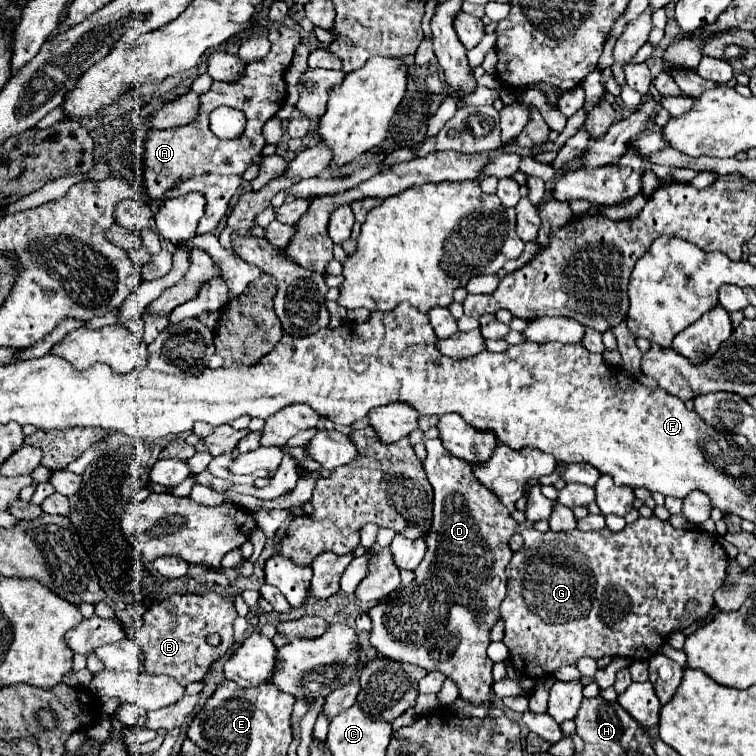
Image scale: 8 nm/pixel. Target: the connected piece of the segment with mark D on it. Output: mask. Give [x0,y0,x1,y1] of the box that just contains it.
[366,439,518,707]

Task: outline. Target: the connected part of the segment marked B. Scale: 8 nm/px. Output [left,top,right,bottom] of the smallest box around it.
[134,591,238,685]

